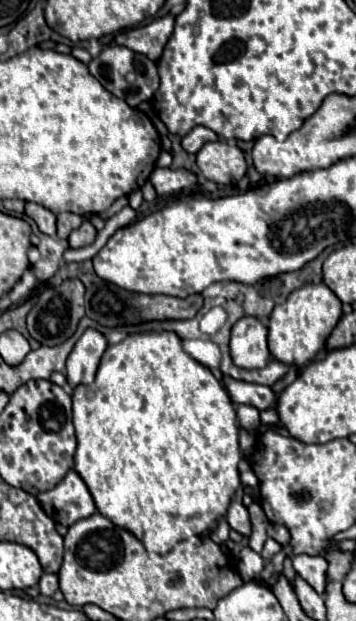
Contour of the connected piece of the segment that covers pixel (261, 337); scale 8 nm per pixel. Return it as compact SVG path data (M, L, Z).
M241 317L231 329L231 359L243 369L261 369L271 361L267 327L255 317Z

